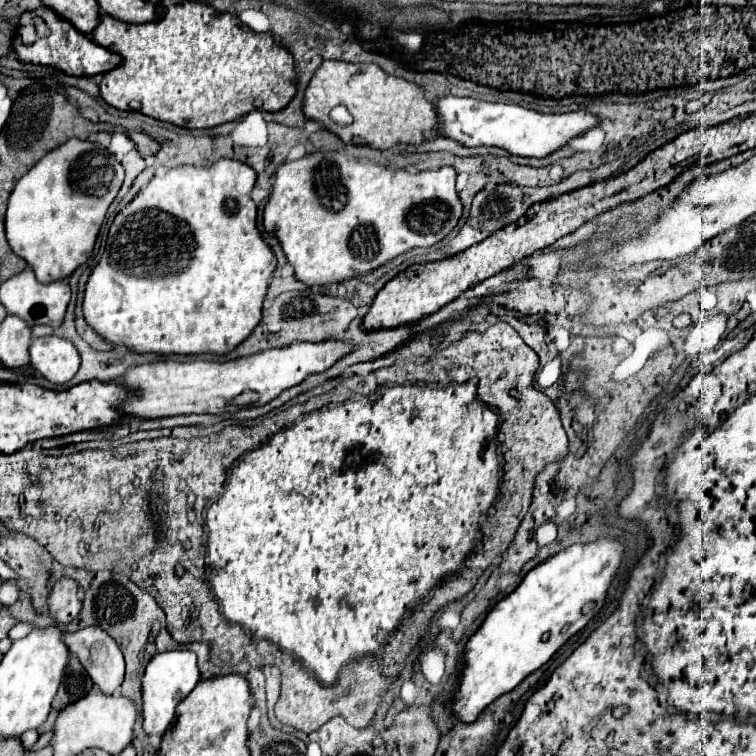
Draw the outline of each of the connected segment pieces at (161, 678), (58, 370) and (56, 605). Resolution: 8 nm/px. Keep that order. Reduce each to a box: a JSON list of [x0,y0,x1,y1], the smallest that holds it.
[[142,651,200,737],[30,337,78,383],[48,577,82,625]]

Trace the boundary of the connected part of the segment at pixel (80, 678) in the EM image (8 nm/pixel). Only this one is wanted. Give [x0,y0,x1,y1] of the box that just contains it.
[54,657,94,711]

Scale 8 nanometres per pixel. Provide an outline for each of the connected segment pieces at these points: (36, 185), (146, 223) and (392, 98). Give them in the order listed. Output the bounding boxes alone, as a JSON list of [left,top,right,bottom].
[[6,139,124,283],[84,159,276,355],[302,61,438,149]]

